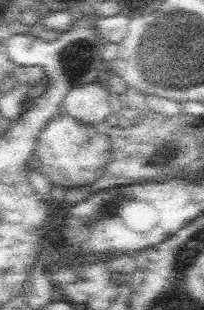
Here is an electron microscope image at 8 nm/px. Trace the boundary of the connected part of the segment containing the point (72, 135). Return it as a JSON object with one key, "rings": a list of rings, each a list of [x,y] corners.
{"rings":[[[61,111],[52,118],[40,133],[36,143],[34,157],[42,164],[38,168],[54,185],[70,190],[72,187],[94,183],[98,177],[105,175],[106,165],[112,158],[109,128],[104,124],[86,125],[80,120]]]}

